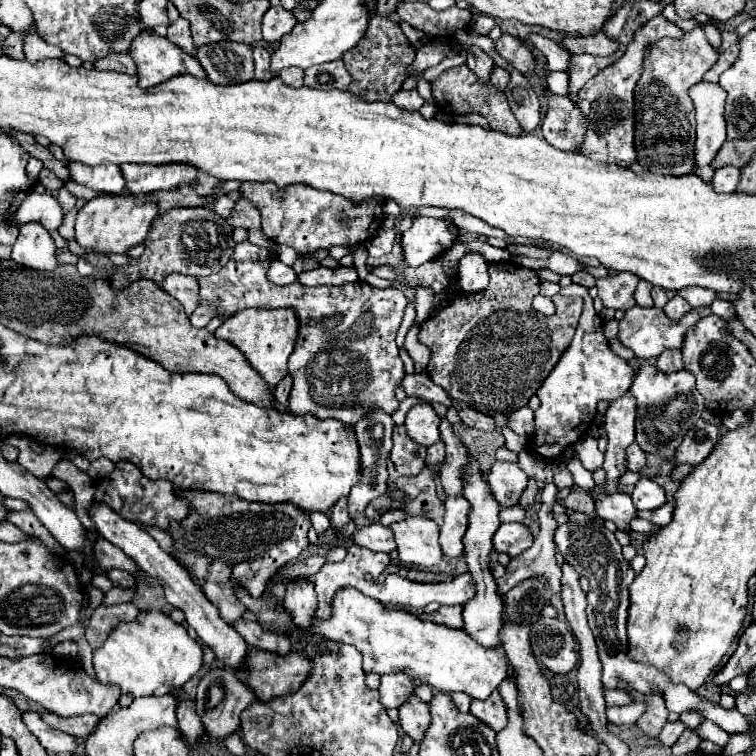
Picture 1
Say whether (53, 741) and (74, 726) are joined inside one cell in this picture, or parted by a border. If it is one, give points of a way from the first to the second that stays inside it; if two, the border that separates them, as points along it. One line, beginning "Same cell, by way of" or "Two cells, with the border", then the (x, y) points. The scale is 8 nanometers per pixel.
Two cells, with the border (40, 712), (43, 722), (51, 726), (54, 731), (70, 734), (78, 739), (79, 742)

